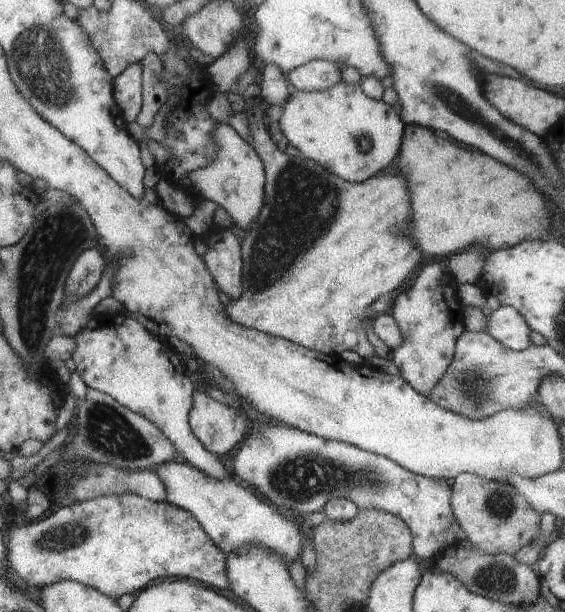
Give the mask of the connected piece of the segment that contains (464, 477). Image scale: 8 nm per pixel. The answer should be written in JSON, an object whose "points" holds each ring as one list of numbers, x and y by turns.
{"points":[[464,473,455,478,451,491,453,493,450,502,455,519,466,533,467,539,483,553,513,555,539,538,541,516,510,483,491,481]]}

